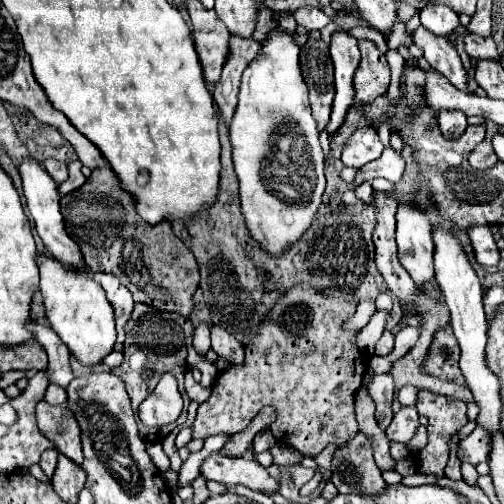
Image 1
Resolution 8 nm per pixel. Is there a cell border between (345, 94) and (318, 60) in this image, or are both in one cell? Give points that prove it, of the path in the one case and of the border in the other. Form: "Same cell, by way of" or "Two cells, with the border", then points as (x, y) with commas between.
Two cells, with the border (326, 128), (330, 120), (330, 115), (332, 112), (332, 103), (336, 94), (334, 81), (334, 66), (330, 55), (330, 45)

